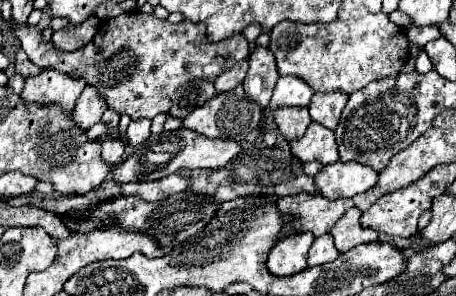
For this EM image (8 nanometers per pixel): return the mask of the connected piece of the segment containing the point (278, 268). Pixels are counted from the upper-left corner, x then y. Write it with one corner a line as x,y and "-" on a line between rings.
301,232
279,240
269,252
267,268
273,276
293,276
307,268
307,252
315,236
311,232

